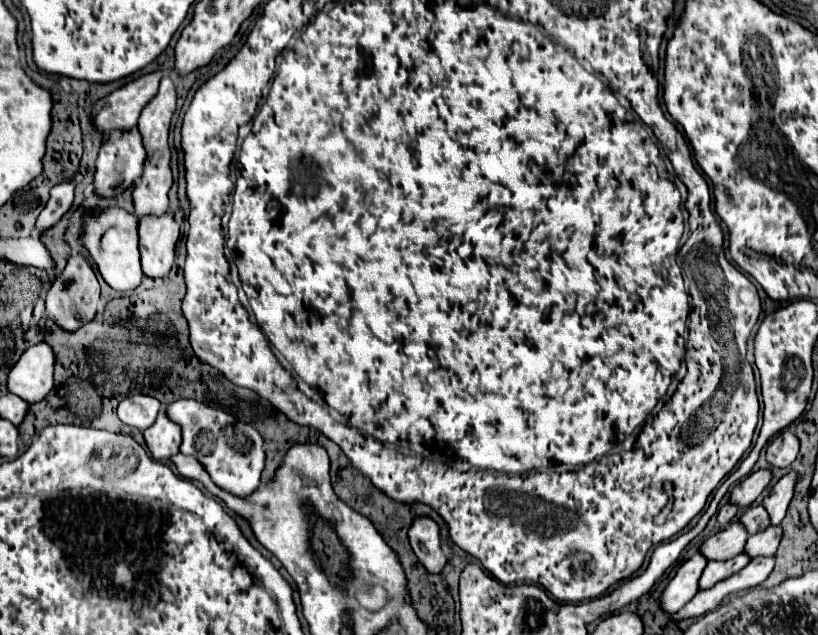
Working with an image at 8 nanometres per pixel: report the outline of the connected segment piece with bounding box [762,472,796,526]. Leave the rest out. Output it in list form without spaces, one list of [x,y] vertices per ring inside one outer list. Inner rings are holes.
[[[790,472],[790,474],[782,476],[782,478],[774,484],[770,496],[766,496],[766,498],[762,500],[762,506],[766,508],[772,526],[778,526],[778,524],[782,522],[782,518],[784,518],[784,514],[786,514],[786,508],[788,508],[788,504],[790,504],[790,500],[792,500],[792,494],[794,494],[794,484],[796,484],[796,474]]]

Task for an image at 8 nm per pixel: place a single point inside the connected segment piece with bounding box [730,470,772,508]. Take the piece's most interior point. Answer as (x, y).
(745, 494)

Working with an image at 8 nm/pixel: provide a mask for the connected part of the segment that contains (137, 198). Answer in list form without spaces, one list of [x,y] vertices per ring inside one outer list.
[[[170,78],[160,80],[158,96],[142,108],[138,118],[138,130],[142,136],[142,144],[146,144],[146,164],[140,178],[140,184],[132,186],[132,202],[134,202],[134,214],[136,218],[146,216],[162,216],[168,210],[168,190],[172,186],[172,170],[170,170],[170,150],[168,150],[168,128],[170,118],[176,110],[176,88]]]

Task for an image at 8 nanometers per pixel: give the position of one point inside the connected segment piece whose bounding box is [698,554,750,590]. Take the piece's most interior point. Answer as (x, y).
(715, 571)

